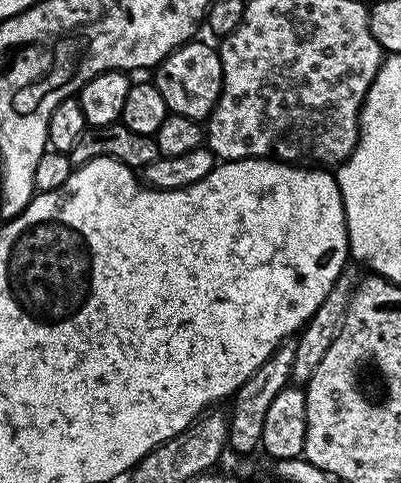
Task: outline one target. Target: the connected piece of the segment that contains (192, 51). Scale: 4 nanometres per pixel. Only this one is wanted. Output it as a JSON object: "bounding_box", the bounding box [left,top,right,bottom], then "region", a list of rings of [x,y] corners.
{"bounding_box":[153,42,223,121],"region":[[[199,42],[182,43],[173,53],[169,53],[169,57],[165,57],[154,68],[153,82],[170,114],[206,121],[217,105],[223,88],[223,70],[218,50]]]}

